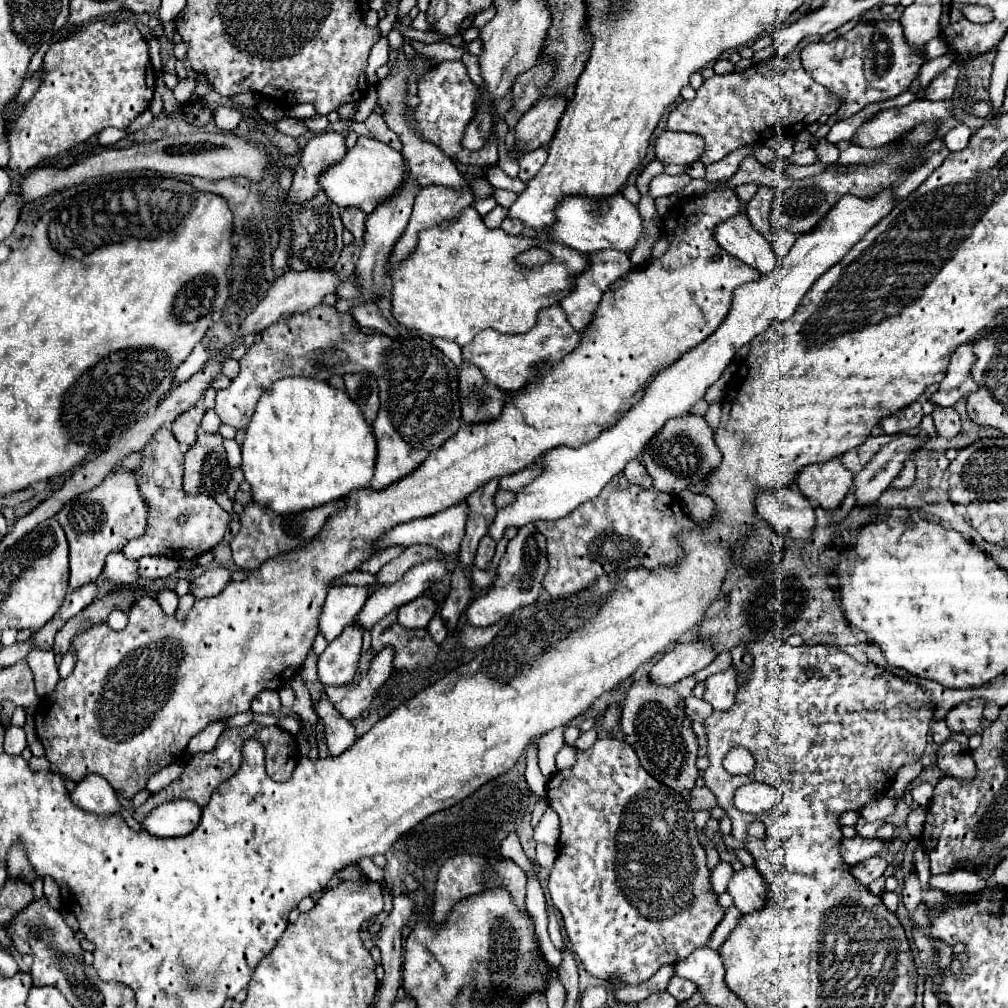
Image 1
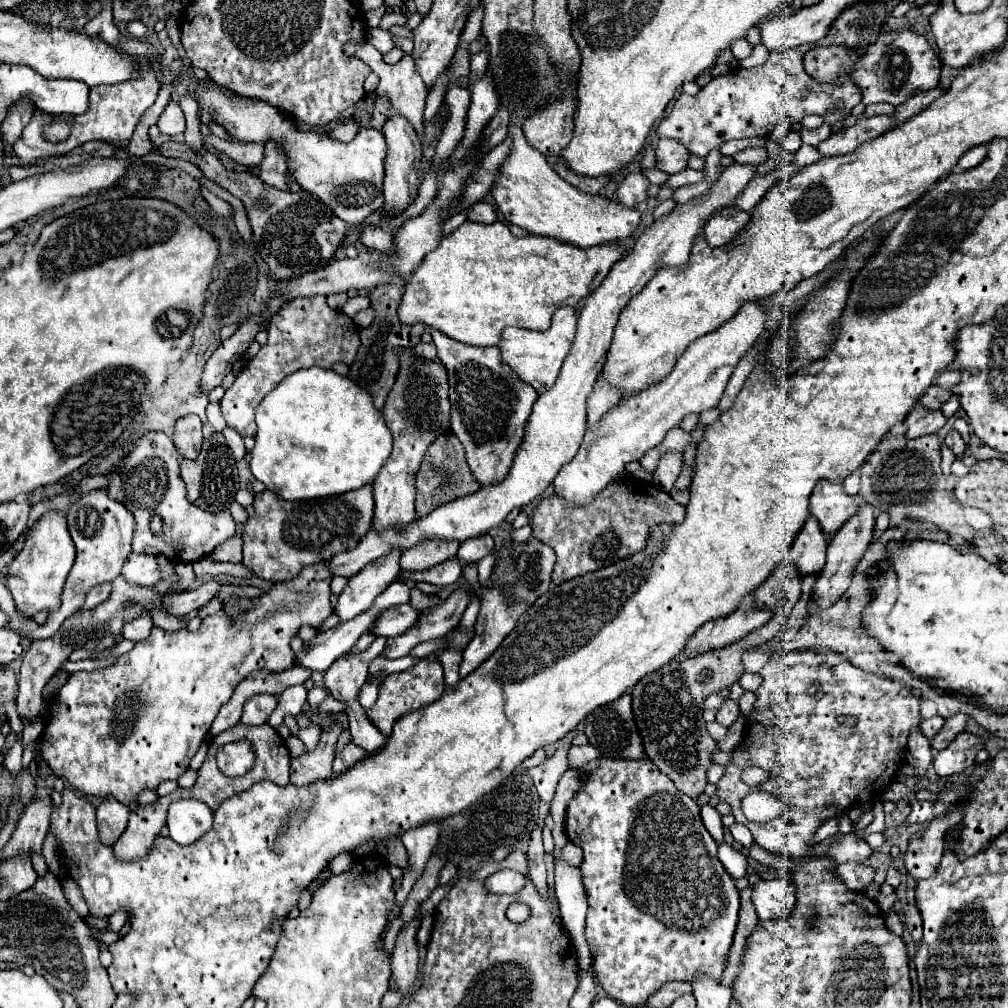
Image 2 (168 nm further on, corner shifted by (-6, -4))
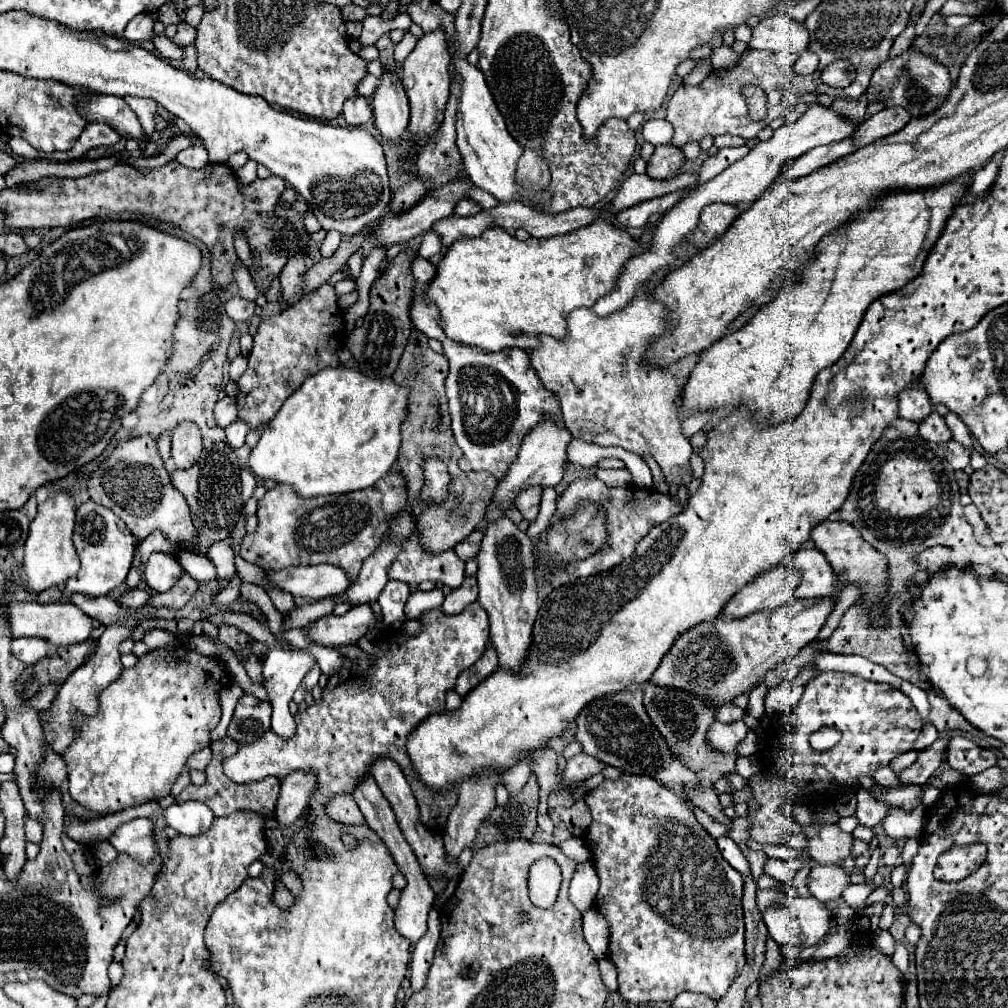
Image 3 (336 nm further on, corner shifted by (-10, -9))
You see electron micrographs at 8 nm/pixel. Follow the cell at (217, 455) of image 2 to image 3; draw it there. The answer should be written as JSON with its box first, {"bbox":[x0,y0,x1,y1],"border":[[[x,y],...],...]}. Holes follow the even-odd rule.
{"bbox":[170,442,242,554],"border":[[[214,442],[202,450],[200,460],[188,470],[174,470],[170,474],[172,484],[186,496],[192,512],[192,522],[200,534],[198,554],[206,554],[208,546],[218,540],[228,538],[236,526],[242,512],[242,486],[240,486],[240,466],[226,442]]]}

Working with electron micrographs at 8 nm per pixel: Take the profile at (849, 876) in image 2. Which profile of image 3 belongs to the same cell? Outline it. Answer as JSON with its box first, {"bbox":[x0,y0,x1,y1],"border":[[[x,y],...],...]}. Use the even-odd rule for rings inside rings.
{"bbox":[808,866,850,902],"border":[[[814,866],[808,878],[808,888],[814,898],[828,902],[840,898],[850,886],[850,872],[842,866]]]}

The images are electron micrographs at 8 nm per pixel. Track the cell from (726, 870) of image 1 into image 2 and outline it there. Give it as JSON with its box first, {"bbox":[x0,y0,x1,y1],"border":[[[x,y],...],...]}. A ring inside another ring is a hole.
{"bbox":[718,841,748,879],"border":[[[726,841],[718,845],[718,859],[724,863],[724,867],[728,869],[728,873],[734,879],[742,879],[746,875],[748,869],[748,857],[742,855],[740,851],[734,851]]]}

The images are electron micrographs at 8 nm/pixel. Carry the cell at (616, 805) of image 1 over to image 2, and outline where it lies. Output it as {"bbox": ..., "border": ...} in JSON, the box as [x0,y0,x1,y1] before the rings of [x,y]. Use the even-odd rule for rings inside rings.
{"bbox":[566,759,740,1007],"border":[[[600,759],[600,765],[596,771],[592,771],[584,783],[584,787],[572,797],[568,811],[566,811],[566,835],[572,843],[584,849],[584,861],[580,865],[584,885],[588,891],[588,917],[586,917],[586,941],[592,951],[594,959],[594,971],[598,983],[604,987],[604,991],[628,1005],[638,1007],[648,1001],[650,995],[654,995],[664,983],[668,981],[694,981],[696,973],[702,973],[706,977],[712,977],[714,981],[722,981],[722,973],[726,969],[728,951],[734,939],[736,921],[738,921],[738,909],[740,909],[740,893],[736,889],[736,881],[730,877],[730,873],[724,869],[716,855],[716,841],[706,831],[702,819],[700,819],[700,807],[696,801],[684,793],[680,793],[674,783],[658,771],[658,767],[650,761],[624,761],[624,759]]]}

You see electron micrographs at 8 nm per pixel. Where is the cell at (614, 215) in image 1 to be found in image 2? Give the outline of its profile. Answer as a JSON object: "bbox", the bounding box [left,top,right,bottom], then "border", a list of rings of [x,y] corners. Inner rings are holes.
{"bbox":[492,121,640,247],"border":[[[514,121],[508,125],[508,137],[512,141],[512,149],[504,159],[504,165],[500,167],[500,177],[492,185],[492,197],[498,211],[510,223],[520,225],[534,235],[554,237],[578,247],[616,243],[636,231],[640,223],[636,209],[624,209],[622,205],[612,203],[608,197],[580,193],[578,189],[568,185],[552,171],[540,151],[526,145],[522,129]]]}

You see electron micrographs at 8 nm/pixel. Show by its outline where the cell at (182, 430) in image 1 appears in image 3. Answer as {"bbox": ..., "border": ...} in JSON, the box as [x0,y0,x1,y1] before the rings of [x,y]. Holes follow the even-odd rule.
{"bbox":[172,420,202,468],"border":[[[182,420],[172,430],[172,460],[178,468],[190,468],[202,454],[202,434],[196,422]]]}

